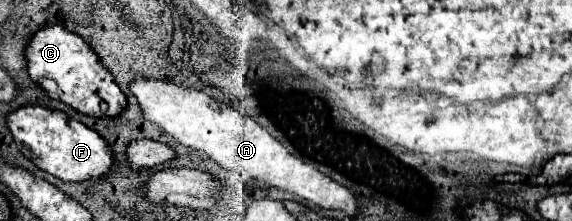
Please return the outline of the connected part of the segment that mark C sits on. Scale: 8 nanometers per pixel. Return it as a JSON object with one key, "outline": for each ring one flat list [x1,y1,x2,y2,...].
{"outline":[[44,26,44,30,38,30,28,44,26,58,32,80,36,82,40,78,54,80,58,90,52,94,52,98,68,104,80,114,88,114,94,118,114,118,128,104,114,76,102,66,94,50,80,36,70,34,62,26]]}

